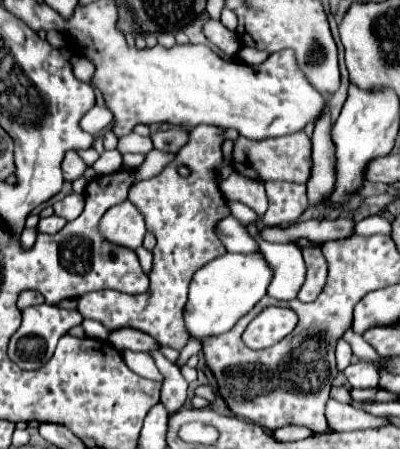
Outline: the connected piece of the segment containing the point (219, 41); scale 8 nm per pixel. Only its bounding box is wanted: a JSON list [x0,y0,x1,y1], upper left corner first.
[203,19,237,57]

